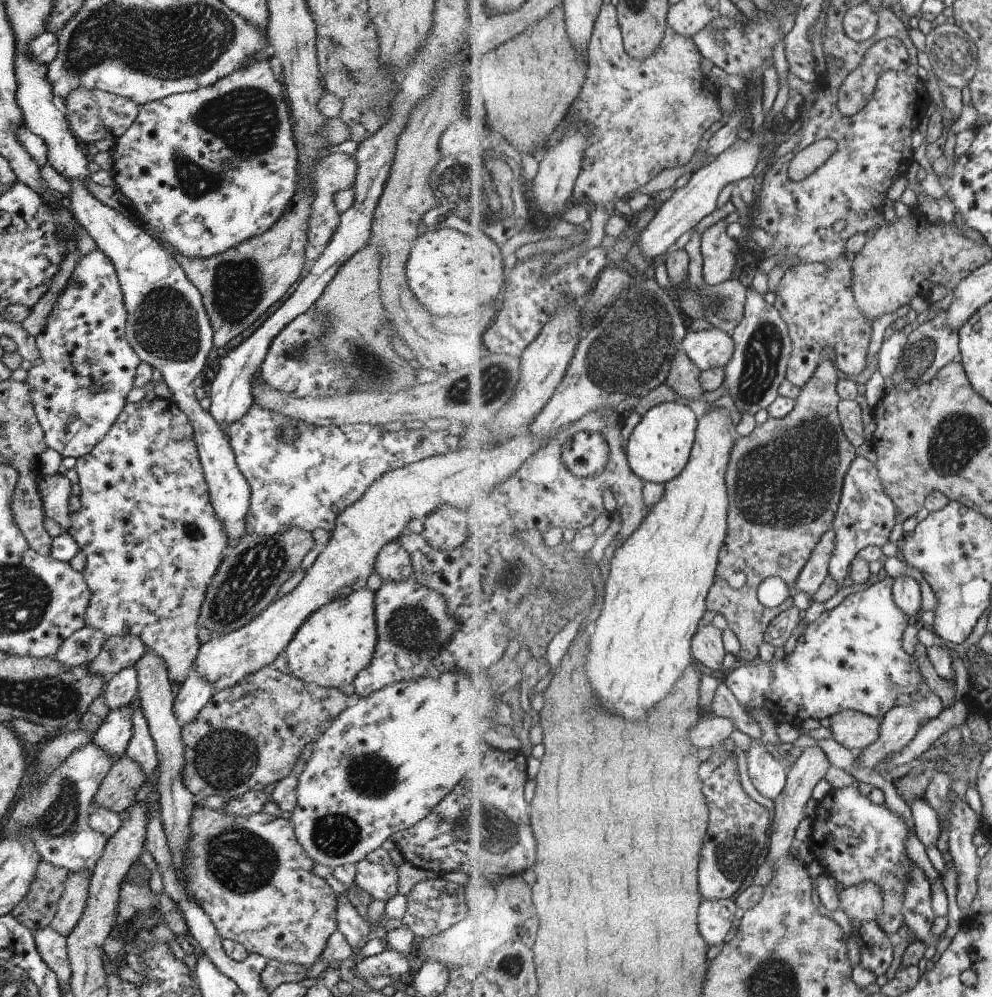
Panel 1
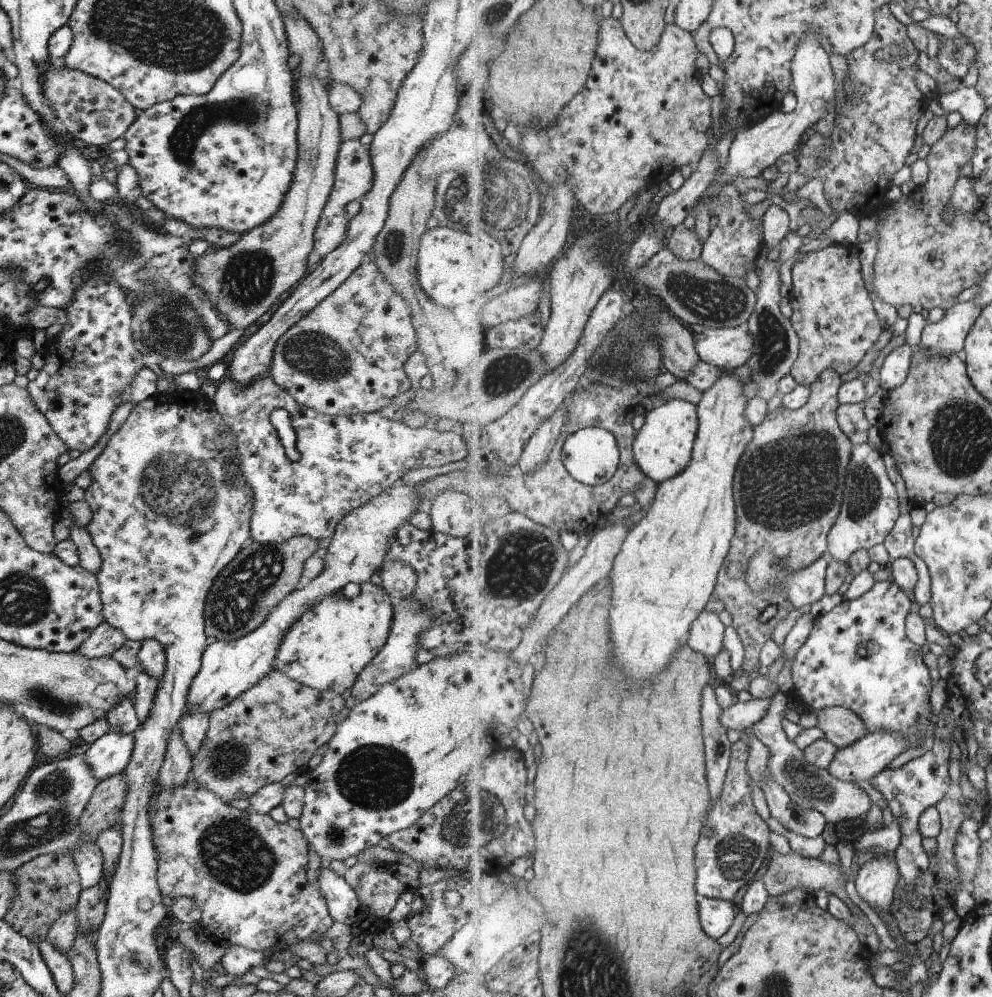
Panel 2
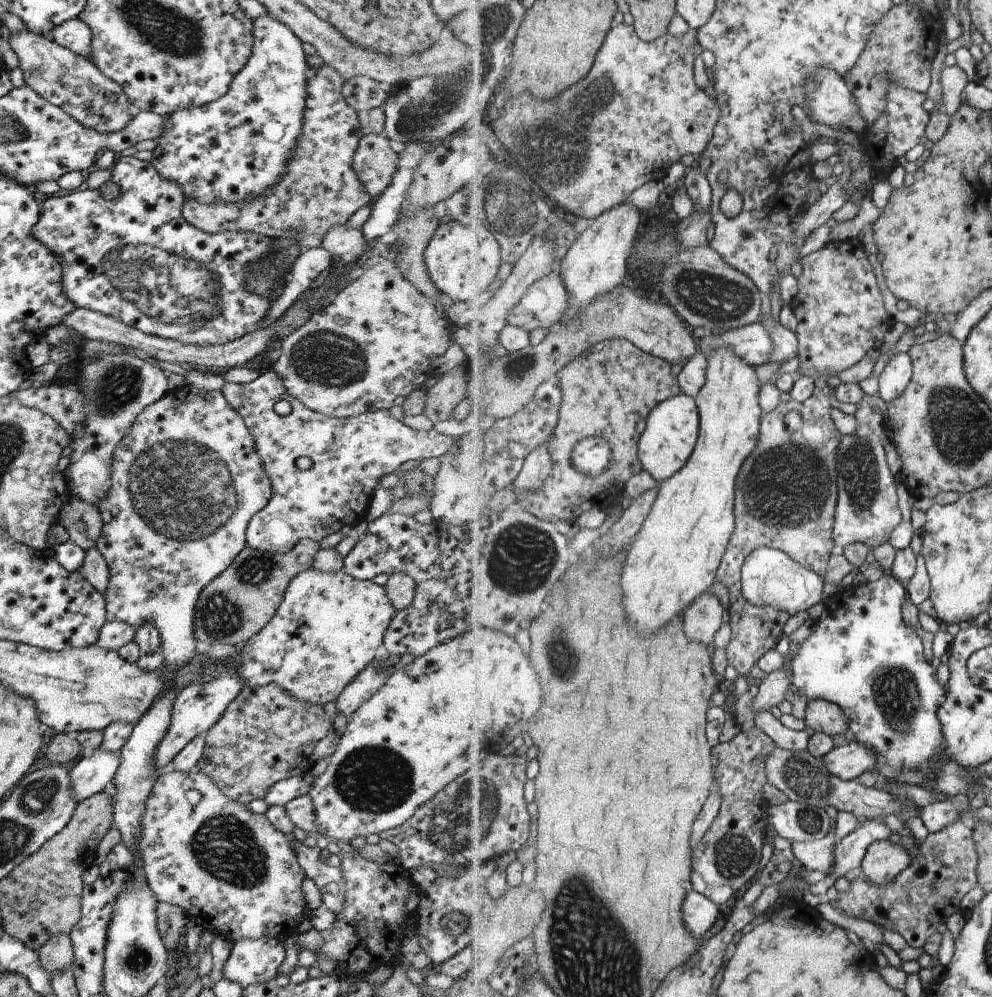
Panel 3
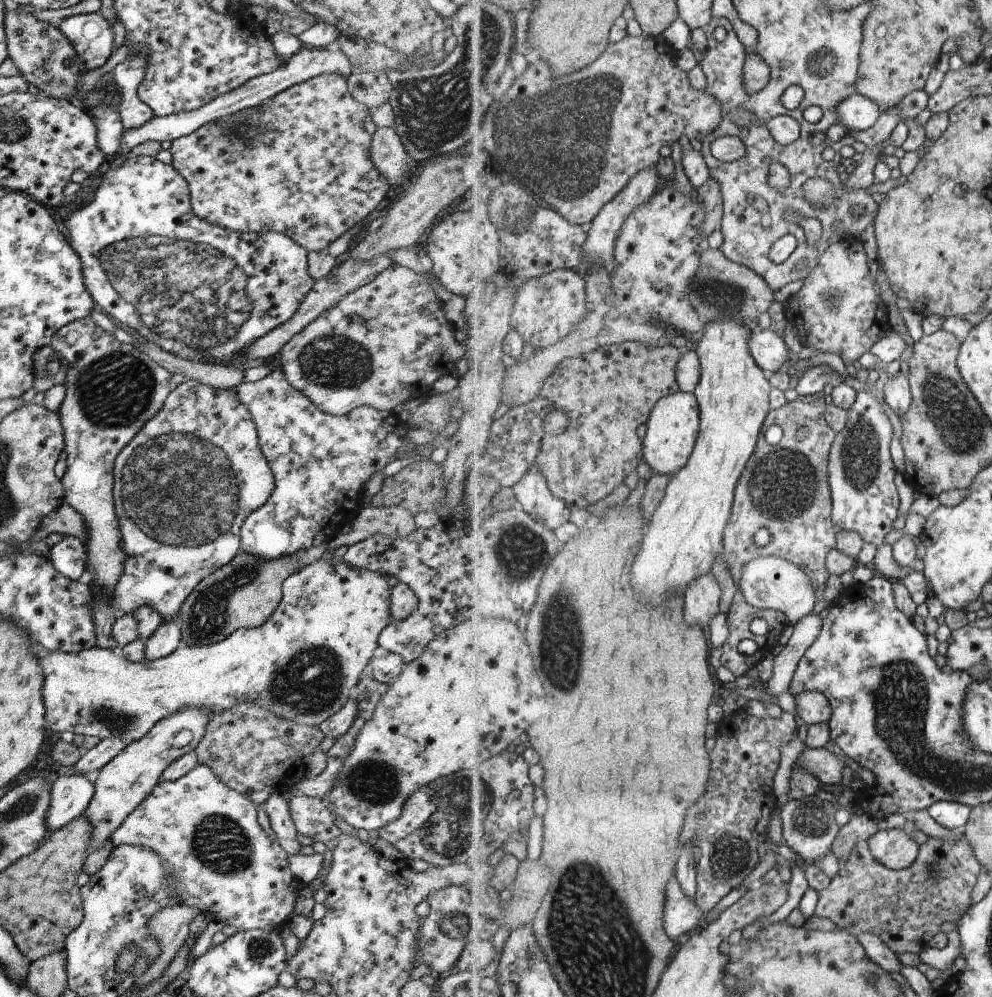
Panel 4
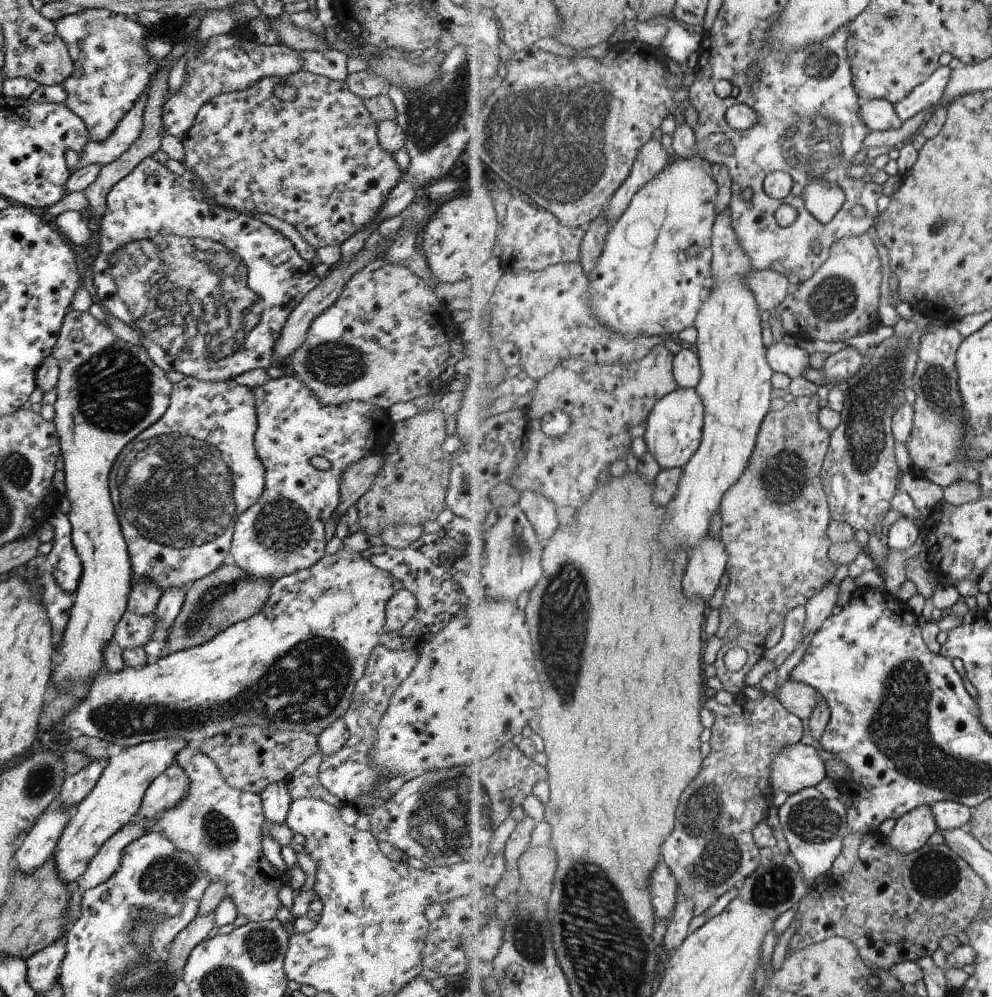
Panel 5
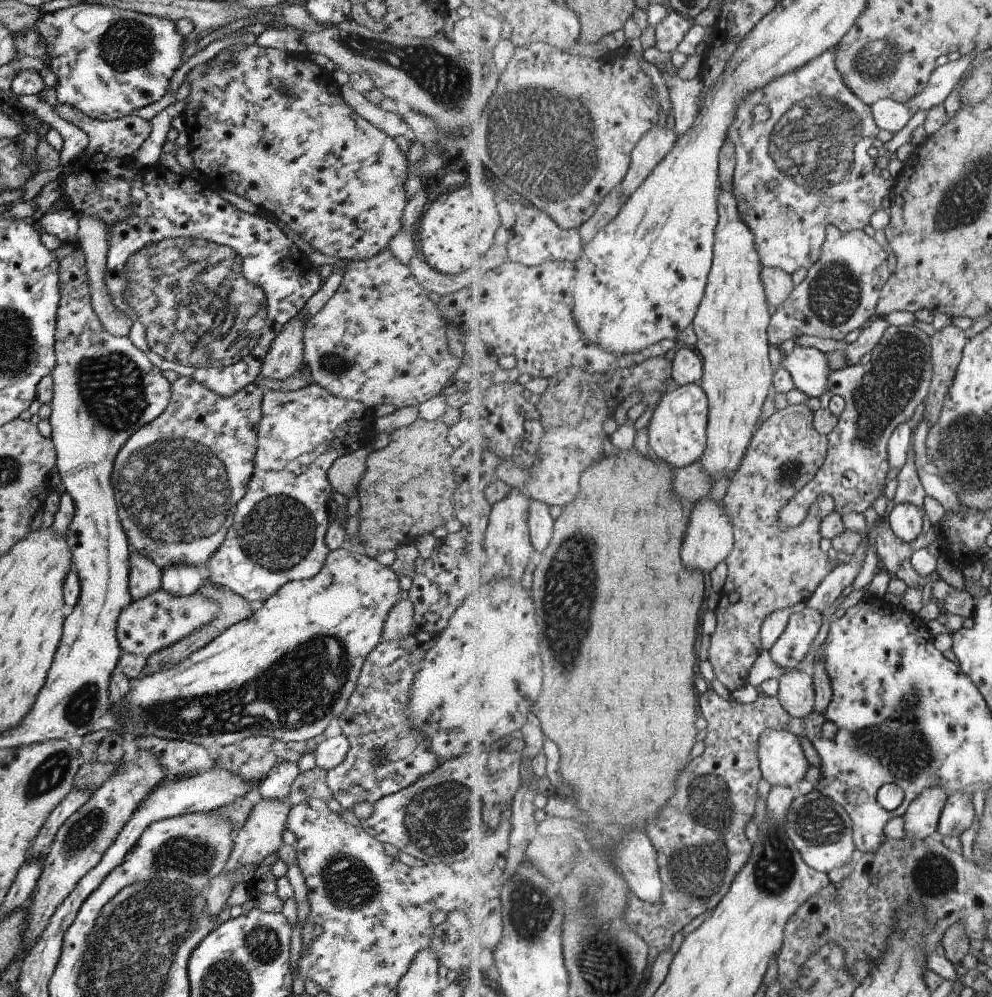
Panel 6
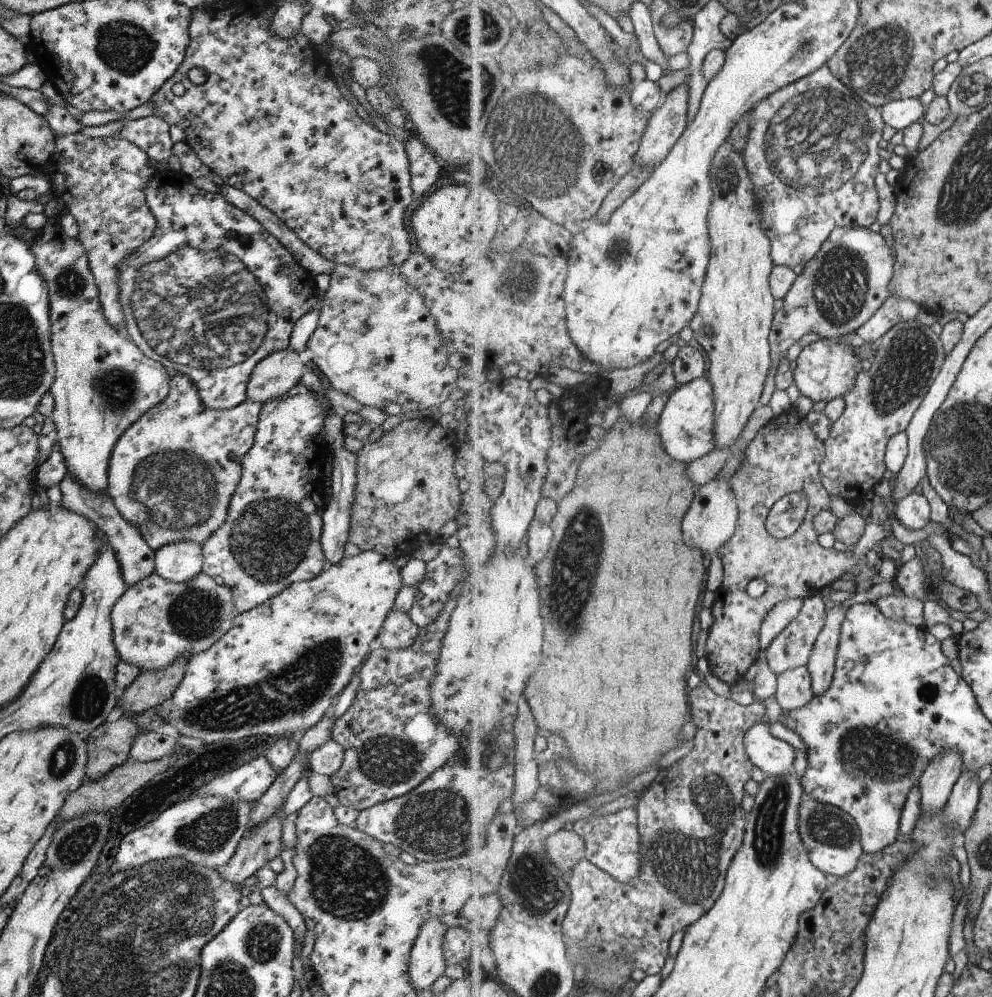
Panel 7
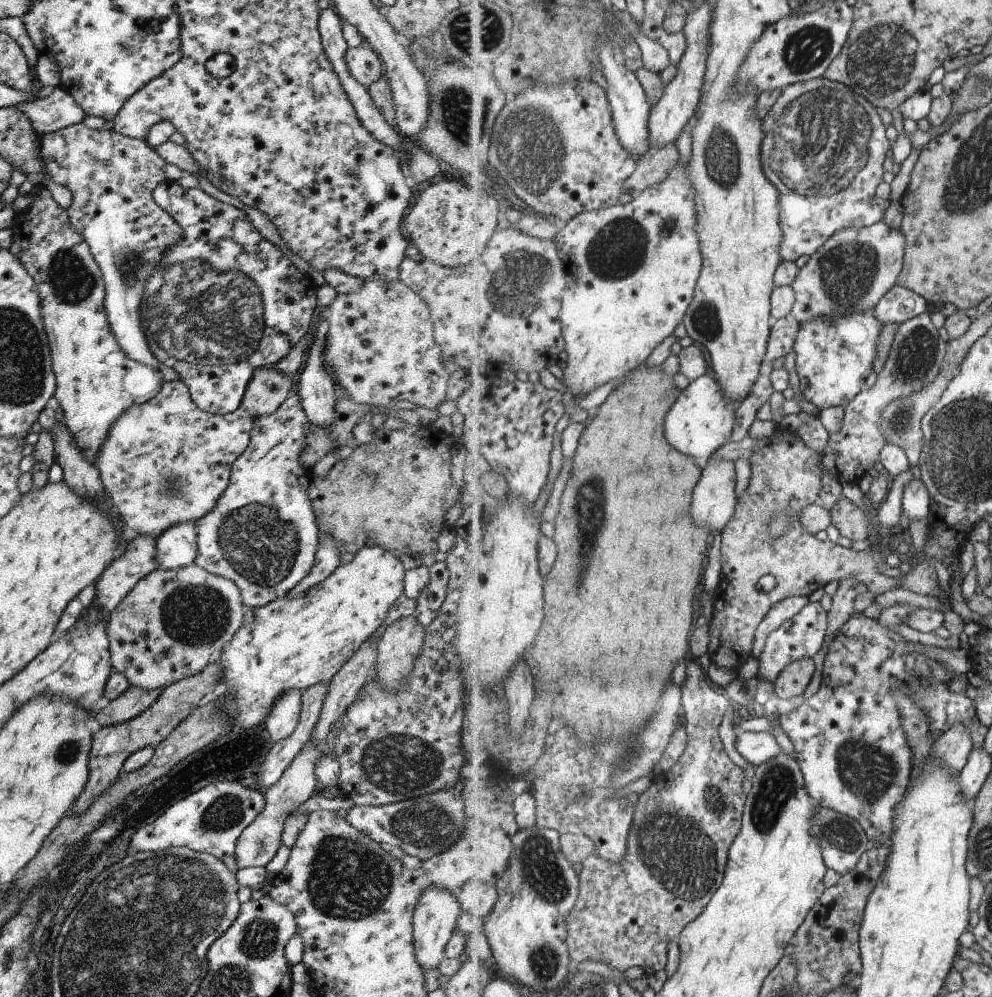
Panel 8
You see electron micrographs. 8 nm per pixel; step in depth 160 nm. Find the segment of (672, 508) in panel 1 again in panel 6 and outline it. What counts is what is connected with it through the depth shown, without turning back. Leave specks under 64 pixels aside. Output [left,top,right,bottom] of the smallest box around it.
[692,181,774,481]

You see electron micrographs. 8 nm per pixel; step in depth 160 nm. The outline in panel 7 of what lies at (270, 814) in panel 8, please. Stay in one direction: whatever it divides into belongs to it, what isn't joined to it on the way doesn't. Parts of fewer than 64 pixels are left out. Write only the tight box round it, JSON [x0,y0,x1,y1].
[219,809,282,886]

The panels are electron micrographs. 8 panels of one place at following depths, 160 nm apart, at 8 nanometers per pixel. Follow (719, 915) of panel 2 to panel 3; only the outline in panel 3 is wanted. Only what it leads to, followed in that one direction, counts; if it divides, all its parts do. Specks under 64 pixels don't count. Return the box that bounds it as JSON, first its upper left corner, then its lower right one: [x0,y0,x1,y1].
[683,888,719,939]

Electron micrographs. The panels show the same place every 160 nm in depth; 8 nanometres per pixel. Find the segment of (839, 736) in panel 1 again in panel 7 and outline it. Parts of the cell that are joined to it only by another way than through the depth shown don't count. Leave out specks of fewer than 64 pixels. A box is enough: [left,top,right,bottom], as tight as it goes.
[774,665,814,711]

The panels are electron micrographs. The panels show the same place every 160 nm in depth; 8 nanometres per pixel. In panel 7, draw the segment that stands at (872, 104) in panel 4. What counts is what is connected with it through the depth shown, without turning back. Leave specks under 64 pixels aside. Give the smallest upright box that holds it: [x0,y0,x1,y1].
[881,98,927,131]

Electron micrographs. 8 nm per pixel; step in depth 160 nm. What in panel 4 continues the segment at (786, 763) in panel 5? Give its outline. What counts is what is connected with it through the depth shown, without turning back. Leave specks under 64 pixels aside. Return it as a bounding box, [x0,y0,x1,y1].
[796,744,846,784]

